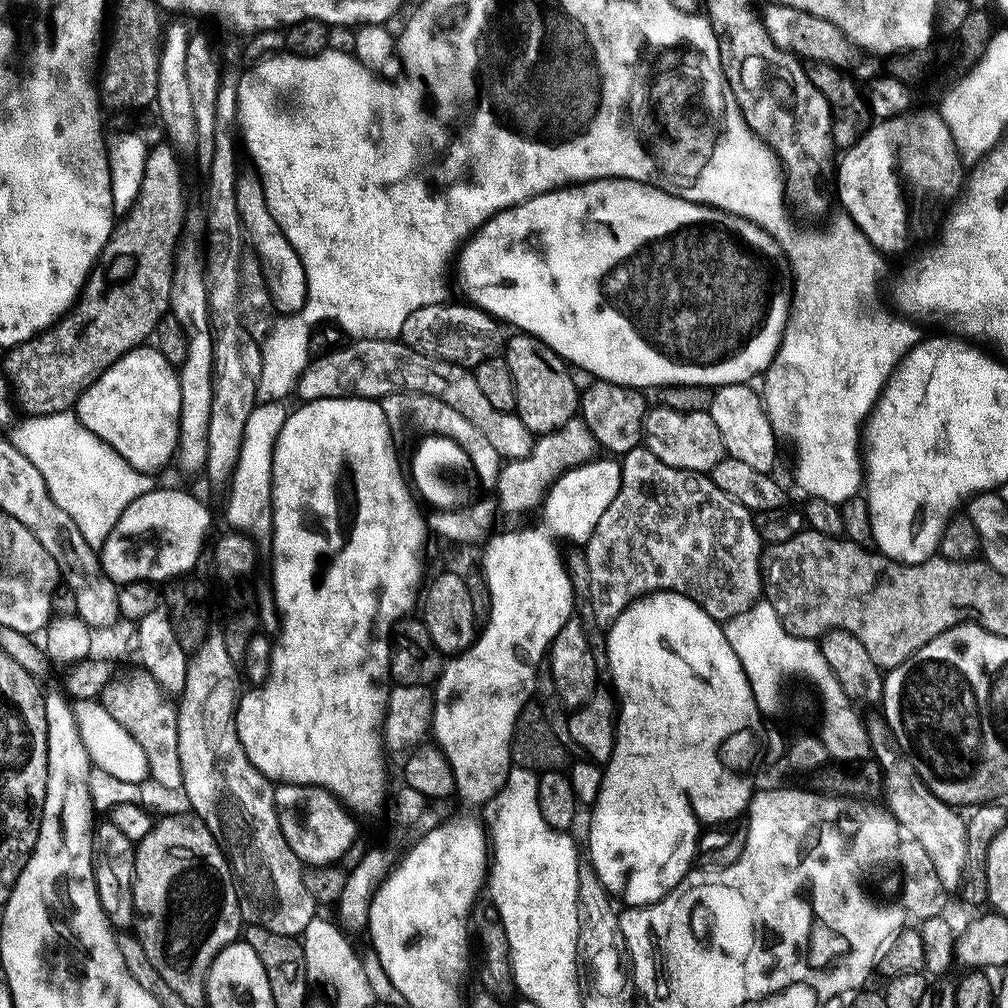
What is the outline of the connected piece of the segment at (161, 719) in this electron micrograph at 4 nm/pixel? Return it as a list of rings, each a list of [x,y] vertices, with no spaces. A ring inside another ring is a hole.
[[[139,674],[128,676],[125,680],[114,678],[111,683],[101,690],[98,697],[100,703],[106,706],[110,718],[142,746],[142,754],[146,754],[148,772],[151,783],[161,784],[166,791],[172,792],[183,789],[182,762],[178,758],[178,718],[176,717],[177,705],[172,704],[153,676]]]

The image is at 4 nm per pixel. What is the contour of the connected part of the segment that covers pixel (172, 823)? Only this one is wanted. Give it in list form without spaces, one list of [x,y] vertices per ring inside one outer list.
[[[195,815],[188,816],[168,816],[165,820],[157,819],[152,829],[146,834],[146,838],[142,838],[135,845],[134,859],[132,862],[132,874],[130,877],[130,897],[132,896],[132,904],[130,900],[130,912],[136,915],[136,929],[134,935],[137,942],[145,951],[146,958],[149,959],[149,965],[157,971],[157,974],[165,980],[166,985],[170,986],[179,994],[185,1003],[189,1006],[195,1006],[201,1003],[204,995],[204,980],[208,977],[208,967],[212,965],[212,959],[216,957],[216,953],[222,951],[228,944],[237,943],[238,937],[242,932],[242,921],[240,918],[240,903],[236,897],[236,885],[232,879],[232,871],[228,868],[228,860],[224,856],[224,851],[216,844],[215,838],[210,834],[207,826],[200,821]]]

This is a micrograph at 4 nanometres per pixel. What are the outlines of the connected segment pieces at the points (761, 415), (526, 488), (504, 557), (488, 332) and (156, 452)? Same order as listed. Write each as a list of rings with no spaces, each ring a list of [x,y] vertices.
[[[751,383],[726,384],[717,387],[712,394],[711,414],[718,430],[722,434],[724,451],[729,456],[747,462],[761,474],[768,474],[777,467],[776,432],[767,411],[761,393],[752,389]]]
[[[572,417],[570,422],[564,424],[558,431],[539,435],[534,441],[531,451],[522,459],[510,460],[501,465],[501,470],[494,485],[497,492],[497,507],[506,512],[522,512],[541,503],[542,497],[547,493],[553,481],[563,472],[577,468],[588,462],[597,449],[596,440],[590,434],[589,428],[578,417]]]
[[[540,528],[504,532],[484,548],[482,575],[490,590],[490,614],[482,631],[466,651],[443,665],[435,681],[436,701],[430,704],[430,736],[452,772],[509,772],[512,764],[512,731],[516,715],[533,699],[536,668],[545,663],[552,640],[574,616],[574,589],[565,557]]]
[[[467,302],[448,303],[427,304],[414,310],[414,314],[402,322],[402,330],[398,334],[401,342],[410,346],[410,350],[418,350],[418,354],[426,354],[426,358],[454,362],[469,370],[475,370],[479,364],[486,362],[486,358],[503,353],[506,328],[501,321]]]
[[[141,346],[100,372],[80,392],[74,411],[82,426],[126,458],[131,468],[152,474],[177,453],[182,398],[179,371],[154,346]]]

